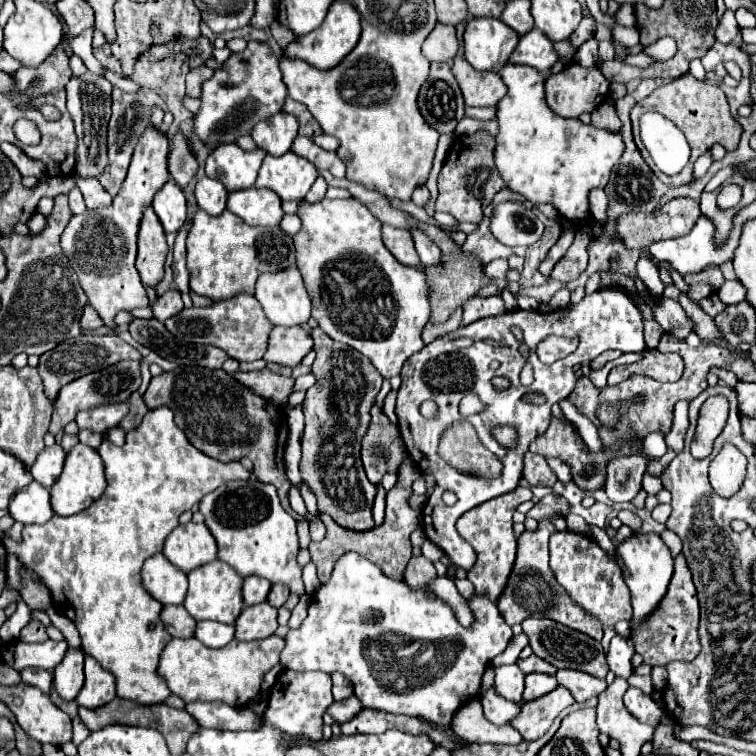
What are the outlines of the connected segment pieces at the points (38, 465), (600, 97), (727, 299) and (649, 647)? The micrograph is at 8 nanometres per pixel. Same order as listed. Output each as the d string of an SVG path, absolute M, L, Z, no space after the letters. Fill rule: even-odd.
M54 444L52 448L44 448L38 454L32 468L30 468L34 480L40 482L44 488L50 488L58 480L58 476L62 472L64 458L66 458L66 452L62 450L60 444Z
M578 62L568 64L564 72L550 74L546 78L546 102L548 106L564 118L578 118L582 112L592 112L596 106L600 106L610 94L610 82L604 78L598 66L582 66Z
M728 280L718 290L718 296L720 296L720 300L724 304L736 304L736 302L742 302L744 300L746 292L744 292L744 286L738 280Z
M682 554L674 558L674 576L670 580L668 592L664 600L660 600L660 608L644 620L644 624L636 624L630 620L632 630L632 642L638 654L642 654L644 662L650 666L666 666L672 660L694 660L700 652L698 642L698 618L700 618L700 606L696 598L696 588L692 582L692 574L686 566L686 560Z

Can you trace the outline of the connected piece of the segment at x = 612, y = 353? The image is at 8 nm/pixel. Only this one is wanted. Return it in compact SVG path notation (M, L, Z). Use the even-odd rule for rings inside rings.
M607 350L602 352L602 354L600 354L596 360L592 360L592 362L590 362L590 368L592 368L592 370L596 370L596 368L602 368L606 362L610 362L610 360L618 358L618 356L620 356L619 350Z

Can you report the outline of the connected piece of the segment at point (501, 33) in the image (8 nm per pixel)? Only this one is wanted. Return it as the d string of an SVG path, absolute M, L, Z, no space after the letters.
M472 18L464 32L464 56L476 70L496 70L508 62L520 36L498 18Z

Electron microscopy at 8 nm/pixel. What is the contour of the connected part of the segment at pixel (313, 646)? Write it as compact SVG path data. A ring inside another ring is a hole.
M346 552L334 564L330 580L314 592L302 626L288 632L286 646L280 654L280 664L296 672L342 672L354 684L354 692L358 692L362 706L392 714L422 716L436 724L448 726L456 710L464 702L476 698L486 666L494 656L504 652L512 638L512 630L500 616L496 604L492 604L486 596L474 596L474 604L478 604L478 610L474 610L476 624L474 628L462 628L454 618L452 608L440 598L426 600L422 592L414 592L408 584L384 576L376 564L364 560L358 552ZM422 648L440 648L440 652L424 652Z

